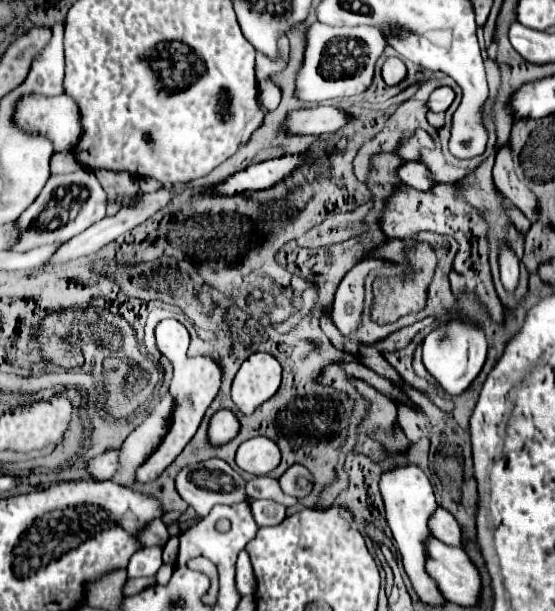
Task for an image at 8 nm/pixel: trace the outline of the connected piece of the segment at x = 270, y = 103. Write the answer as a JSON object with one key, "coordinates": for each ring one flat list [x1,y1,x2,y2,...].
{"coordinates":[[269,77,259,85,259,103,267,109,273,111,281,103,281,87]]}

